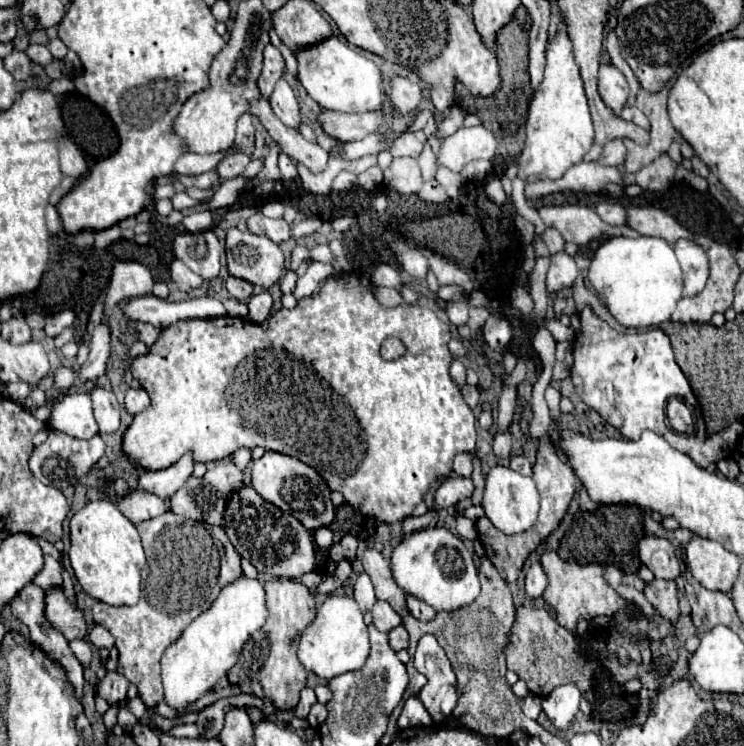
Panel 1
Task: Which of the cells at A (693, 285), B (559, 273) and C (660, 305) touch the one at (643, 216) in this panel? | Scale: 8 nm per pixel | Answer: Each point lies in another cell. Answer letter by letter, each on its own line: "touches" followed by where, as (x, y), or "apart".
A: touches (685, 237)
B: apart
C: touches (658, 237)

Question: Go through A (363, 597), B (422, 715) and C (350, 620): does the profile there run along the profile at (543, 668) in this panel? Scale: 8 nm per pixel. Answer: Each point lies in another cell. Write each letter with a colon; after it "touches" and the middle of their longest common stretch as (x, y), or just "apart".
A: apart
B: apart
C: apart

